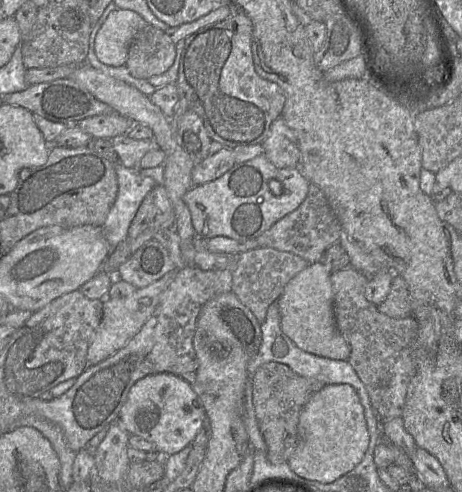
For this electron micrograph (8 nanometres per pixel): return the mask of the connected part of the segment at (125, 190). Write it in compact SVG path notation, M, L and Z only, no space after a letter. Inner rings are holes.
M121 163L114 164L114 167L118 193L102 225L103 234L111 250L127 238L138 208L146 195L157 185L152 178L142 176L138 168L127 168Z

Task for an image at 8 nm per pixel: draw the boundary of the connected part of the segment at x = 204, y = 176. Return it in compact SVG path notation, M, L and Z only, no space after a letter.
M223 147L193 167L191 172L192 185L198 186L216 180L235 164L233 149Z

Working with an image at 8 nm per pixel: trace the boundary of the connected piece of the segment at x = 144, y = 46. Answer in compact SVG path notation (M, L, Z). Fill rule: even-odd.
M147 24L131 41L126 67L138 79L168 71L176 57L176 44L162 30Z

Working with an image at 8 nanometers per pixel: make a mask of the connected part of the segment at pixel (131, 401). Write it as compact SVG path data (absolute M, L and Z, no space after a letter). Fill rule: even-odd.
M172 373L147 375L131 388L118 421L131 435L152 442L164 455L173 455L190 445L203 426L206 411L192 385Z

